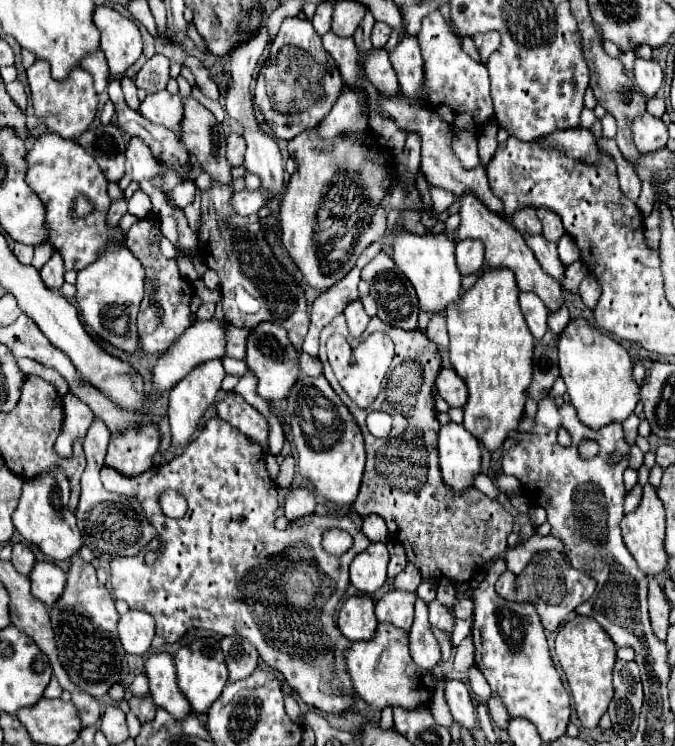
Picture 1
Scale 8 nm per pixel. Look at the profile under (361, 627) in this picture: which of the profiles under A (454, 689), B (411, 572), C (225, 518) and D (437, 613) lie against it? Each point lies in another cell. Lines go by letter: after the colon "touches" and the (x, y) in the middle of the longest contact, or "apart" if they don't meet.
A: apart
B: apart
C: touches (336, 624)
D: apart

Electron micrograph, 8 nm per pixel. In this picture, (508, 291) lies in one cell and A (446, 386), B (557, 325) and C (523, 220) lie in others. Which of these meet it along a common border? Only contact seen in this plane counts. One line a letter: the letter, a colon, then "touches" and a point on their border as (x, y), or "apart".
A: touches (464, 383)
B: apart
C: apart

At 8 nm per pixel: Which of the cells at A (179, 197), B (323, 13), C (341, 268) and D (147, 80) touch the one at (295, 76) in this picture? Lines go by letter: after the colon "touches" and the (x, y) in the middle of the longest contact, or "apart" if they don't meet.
A: apart
B: touches (313, 28)
C: touches (299, 134)
D: apart

